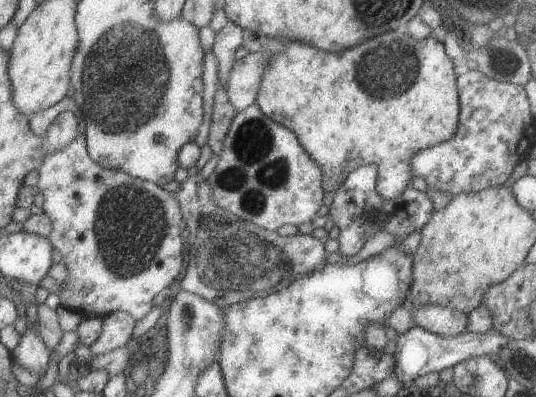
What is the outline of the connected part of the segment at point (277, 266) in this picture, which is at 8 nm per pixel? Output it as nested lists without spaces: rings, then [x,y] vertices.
[[[192,171],[175,193],[190,231],[186,246],[188,273],[183,277],[181,287],[210,303],[216,303],[218,307],[243,305],[250,298],[282,291],[300,275],[315,272],[328,261],[329,253],[324,240],[300,233],[282,236],[278,231],[261,228],[216,205],[210,181],[199,171]]]

